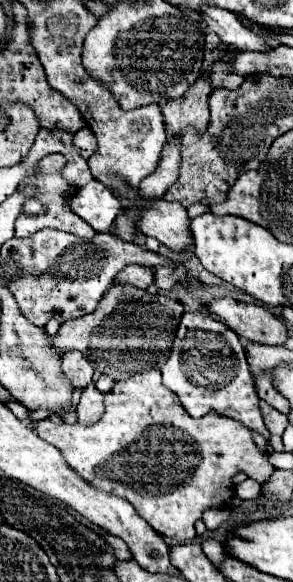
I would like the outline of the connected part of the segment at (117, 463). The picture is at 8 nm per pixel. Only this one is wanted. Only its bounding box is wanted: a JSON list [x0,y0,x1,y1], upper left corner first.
[36,369,274,543]

